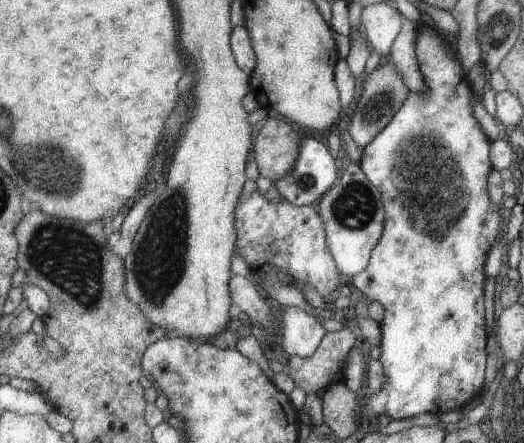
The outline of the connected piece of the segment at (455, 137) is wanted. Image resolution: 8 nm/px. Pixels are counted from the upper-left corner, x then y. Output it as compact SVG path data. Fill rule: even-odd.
M423 18L417 23L417 36L415 36L415 59L417 60L417 68L423 76L423 92L415 94L409 91L409 96L405 98L403 106L397 110L397 113L392 116L392 121L384 127L384 130L381 130L380 133L373 138L372 142L367 144L361 152L361 170L365 170L365 174L369 174L369 182L373 182L377 186L377 190L381 190L381 194L385 194L385 208L384 208L384 235L380 238L380 241L377 242L376 247L372 250L371 260L368 262L368 266L358 273L355 277L351 277L349 280L352 282L352 286L361 292L362 295L365 295L368 301L379 302L383 308L383 318L381 322L378 323L379 330L381 331L381 340L379 340L379 349L381 353L379 354L378 362L381 364L381 372L383 372L383 382L381 382L381 388L379 392L373 392L373 394L367 394L367 396L362 396L365 398L365 420L371 420L371 418L377 417L381 414L387 414L393 420L401 420L403 418L415 417L417 414L421 413L431 413L434 416L440 414L441 412L447 412L447 410L456 410L461 409L471 398L477 397L477 394L480 394L481 386L483 386L483 368L485 368L485 326L483 326L483 264L485 264L485 254L492 248L494 245L493 240L499 232L499 212L497 212L497 205L491 204L489 202L489 196L487 196L487 174L491 170L491 164L489 164L489 144L485 140L485 134L481 130L481 126L477 124L477 120L473 118L473 110L471 110L471 90L467 86L467 78L463 76L463 70L461 70L460 62L457 62L455 58L455 53L447 44L443 44L443 38L437 36L436 30L432 23L430 23L426 18Z

